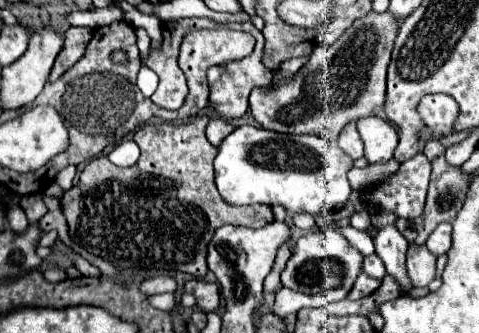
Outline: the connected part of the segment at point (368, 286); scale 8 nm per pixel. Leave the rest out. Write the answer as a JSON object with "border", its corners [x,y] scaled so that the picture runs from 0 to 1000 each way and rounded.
{"border":[[[756,817],[756,823],[743,835],[743,847],[739,847],[727,895],[731,895],[731,901],[752,901],[752,895],[760,895],[760,889],[772,889],[789,859],[793,859],[793,841],[768,835],[768,829]]]}

